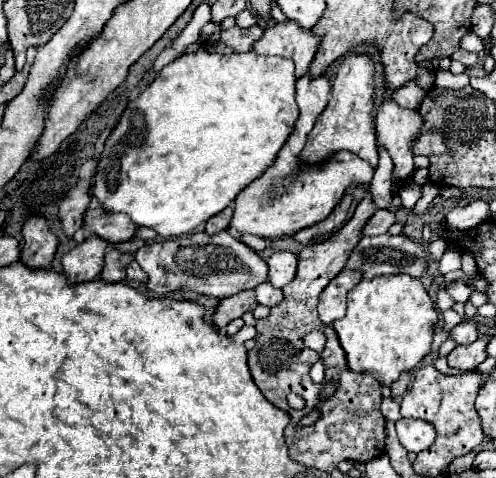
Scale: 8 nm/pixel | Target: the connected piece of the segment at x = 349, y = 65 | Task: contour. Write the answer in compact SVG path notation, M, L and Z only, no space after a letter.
M350 54L338 68L336 78L332 80L330 102L324 112L318 116L316 126L308 134L306 146L300 152L302 164L324 164L340 150L350 150L362 160L378 166L378 146L376 146L376 128L372 118L374 106L374 62L364 54Z

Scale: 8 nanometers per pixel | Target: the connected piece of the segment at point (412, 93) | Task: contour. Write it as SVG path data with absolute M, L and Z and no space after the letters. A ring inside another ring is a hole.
M410 80L392 94L392 100L396 100L404 108L418 108L424 96L426 96L426 90L422 86L416 86L416 82Z

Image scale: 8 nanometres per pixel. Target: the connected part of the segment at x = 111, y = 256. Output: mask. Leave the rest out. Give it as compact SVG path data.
M108 250L106 258L104 258L104 268L102 268L102 278L108 282L120 282L126 278L124 274L124 266L120 262L120 252L118 250Z

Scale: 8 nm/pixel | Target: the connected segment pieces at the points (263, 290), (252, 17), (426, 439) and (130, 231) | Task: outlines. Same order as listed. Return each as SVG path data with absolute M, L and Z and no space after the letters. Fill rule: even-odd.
M264 282L264 284L260 284L260 288L256 288L256 298L258 298L258 304L272 308L284 300L284 294L282 294L282 290L272 288L270 282Z
M246 8L244 12L240 12L240 14L236 16L236 24L238 24L238 26L242 26L242 28L248 28L248 26L260 24L260 18L258 18L258 14L256 14L254 10Z
M402 418L396 422L396 432L400 438L400 444L408 452L422 452L430 448L430 444L436 438L436 430L424 422L424 420L412 420L412 418Z
M102 206L88 208L86 216L84 216L84 224L86 224L88 232L98 234L100 238L104 238L110 244L126 242L138 230L138 226L128 216L124 216L124 214L108 214Z

